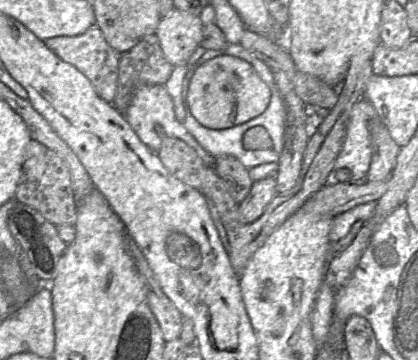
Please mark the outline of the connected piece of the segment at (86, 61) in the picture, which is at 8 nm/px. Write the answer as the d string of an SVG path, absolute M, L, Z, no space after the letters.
M95 23L85 33L77 36L57 36L45 41L45 45L63 61L75 66L92 83L97 94L112 104L118 87L120 54L106 41Z

